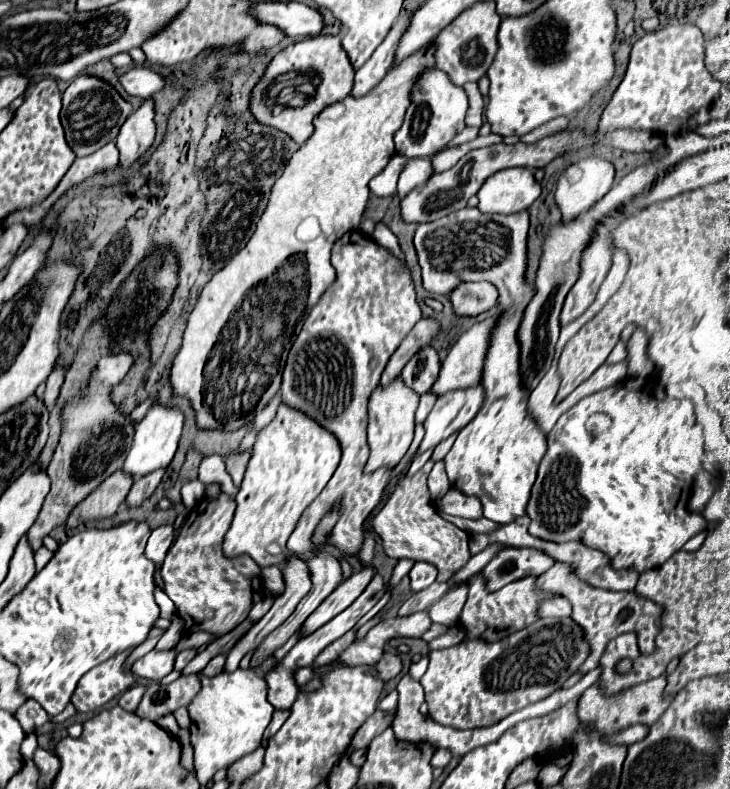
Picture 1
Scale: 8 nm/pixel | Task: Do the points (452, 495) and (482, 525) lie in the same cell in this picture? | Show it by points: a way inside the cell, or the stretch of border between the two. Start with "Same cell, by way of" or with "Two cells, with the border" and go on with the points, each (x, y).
Two cells, with the border (443, 513), (446, 513), (447, 515), (458, 515), (459, 518), (478, 519), (483, 517)

